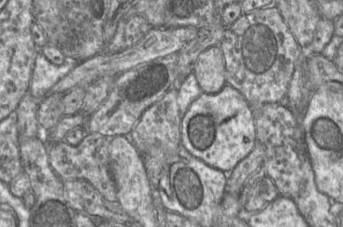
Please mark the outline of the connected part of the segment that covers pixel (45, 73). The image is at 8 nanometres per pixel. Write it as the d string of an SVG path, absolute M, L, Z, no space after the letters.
M38 52L36 55L29 91L31 95L37 99L42 100L47 96L52 87L69 72L71 72L77 63L83 61L68 60L62 65L55 65L51 63L43 53Z

